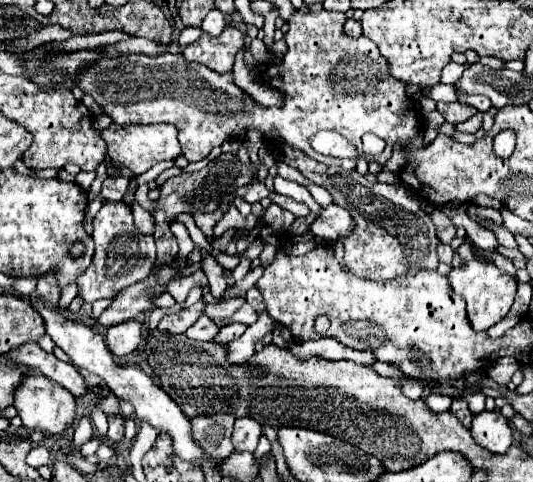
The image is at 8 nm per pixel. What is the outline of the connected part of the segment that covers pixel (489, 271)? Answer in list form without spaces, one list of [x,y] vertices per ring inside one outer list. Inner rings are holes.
[[[469,245],[459,247],[461,259],[467,261],[467,265],[451,269],[449,273],[449,283],[455,293],[463,295],[467,301],[467,319],[475,331],[487,331],[495,323],[499,323],[511,309],[515,293],[517,293],[517,281],[501,273],[493,263],[481,263],[479,259],[473,257]]]

